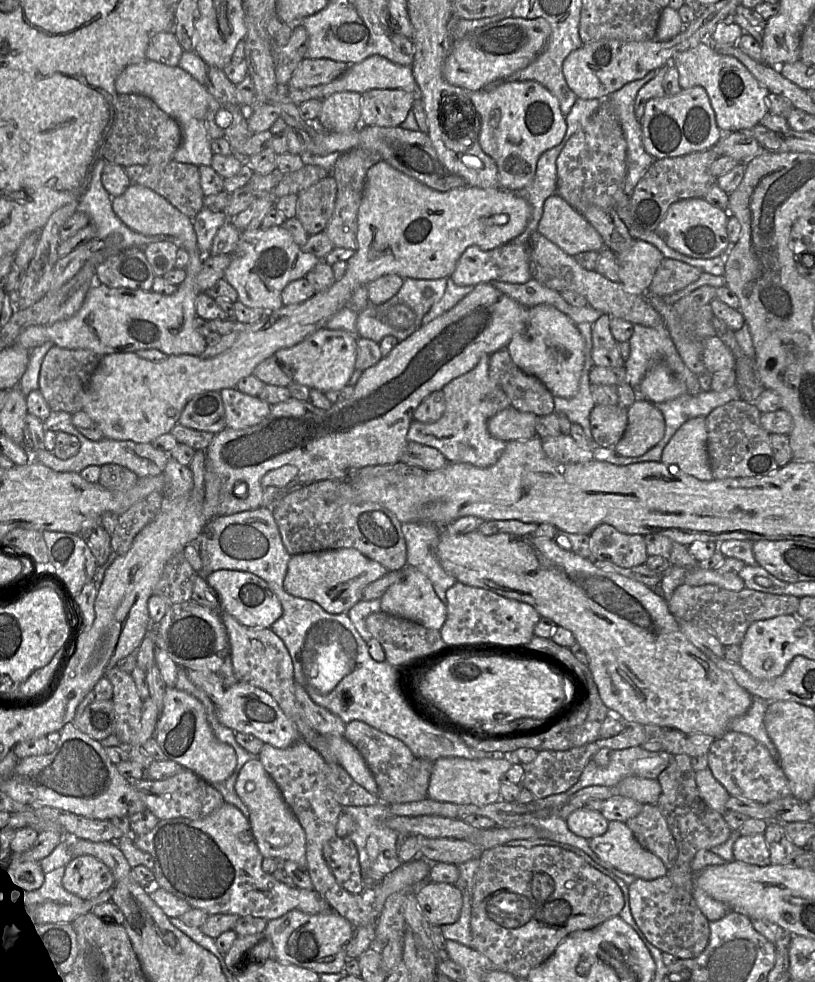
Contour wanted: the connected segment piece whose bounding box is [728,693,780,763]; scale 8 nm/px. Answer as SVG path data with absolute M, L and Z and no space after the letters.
M752 693L750 694L753 698L750 708L745 714L731 720L728 729L749 735L764 745L772 757L780 763L780 755L769 737L765 725L765 716L769 702Z

